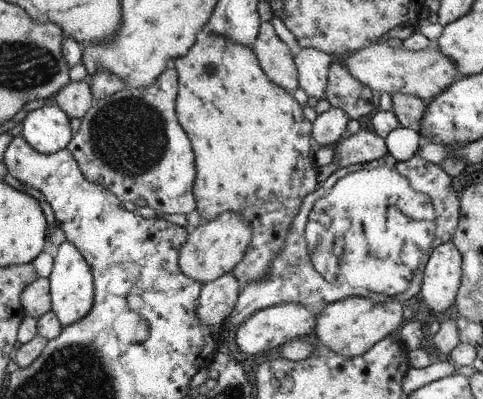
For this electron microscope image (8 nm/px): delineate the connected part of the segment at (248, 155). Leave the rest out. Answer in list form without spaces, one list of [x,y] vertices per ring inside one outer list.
[[[206,26],[197,35],[196,43],[190,48],[187,56],[176,59],[176,73],[178,74],[178,91],[176,100],[176,115],[180,126],[191,143],[195,157],[196,179],[192,188],[192,195],[196,202],[196,210],[202,216],[204,222],[215,220],[220,214],[230,212],[239,215],[244,221],[251,225],[253,237],[248,244],[243,260],[231,271],[231,274],[242,285],[250,285],[254,282],[264,281],[270,274],[274,260],[284,249],[286,238],[291,230],[292,222],[299,213],[303,199],[319,188],[317,180],[318,167],[315,163],[315,156],[310,144],[312,123],[303,116],[303,108],[298,104],[293,95],[285,92],[280,86],[273,84],[261,70],[258,60],[252,49],[232,43],[223,37],[212,35]]]

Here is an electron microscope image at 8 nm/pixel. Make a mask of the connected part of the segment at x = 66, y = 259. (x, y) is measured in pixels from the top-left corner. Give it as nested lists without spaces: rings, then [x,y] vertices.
[[[62,242],[52,251],[54,267],[48,278],[51,310],[64,328],[83,320],[93,308],[93,277],[86,260],[71,243]]]

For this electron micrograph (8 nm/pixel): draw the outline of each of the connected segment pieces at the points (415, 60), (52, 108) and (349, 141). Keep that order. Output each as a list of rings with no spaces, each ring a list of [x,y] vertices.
[[[375,43],[342,59],[341,64],[355,80],[371,90],[390,95],[413,95],[425,102],[432,101],[434,96],[439,96],[460,77],[455,65],[437,50],[435,43],[422,51],[392,48],[388,43]]]
[[[48,101],[45,106],[29,112],[26,118],[24,118],[20,136],[38,153],[48,155],[65,149],[73,135],[68,116],[53,101]]]
[[[359,130],[334,146],[334,160],[340,168],[354,164],[368,164],[373,160],[380,161],[389,151],[384,139],[372,130]]]

